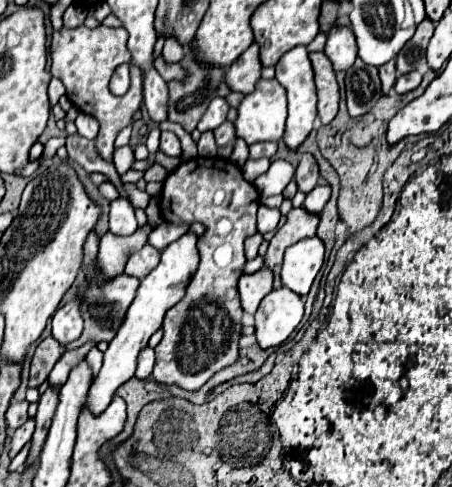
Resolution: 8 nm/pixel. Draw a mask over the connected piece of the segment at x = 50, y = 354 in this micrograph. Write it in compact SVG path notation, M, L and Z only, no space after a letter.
M47 337L39 343L33 361L31 361L31 377L29 377L29 387L41 387L45 383L45 379L49 377L53 365L61 359L63 351L61 345L53 339Z

